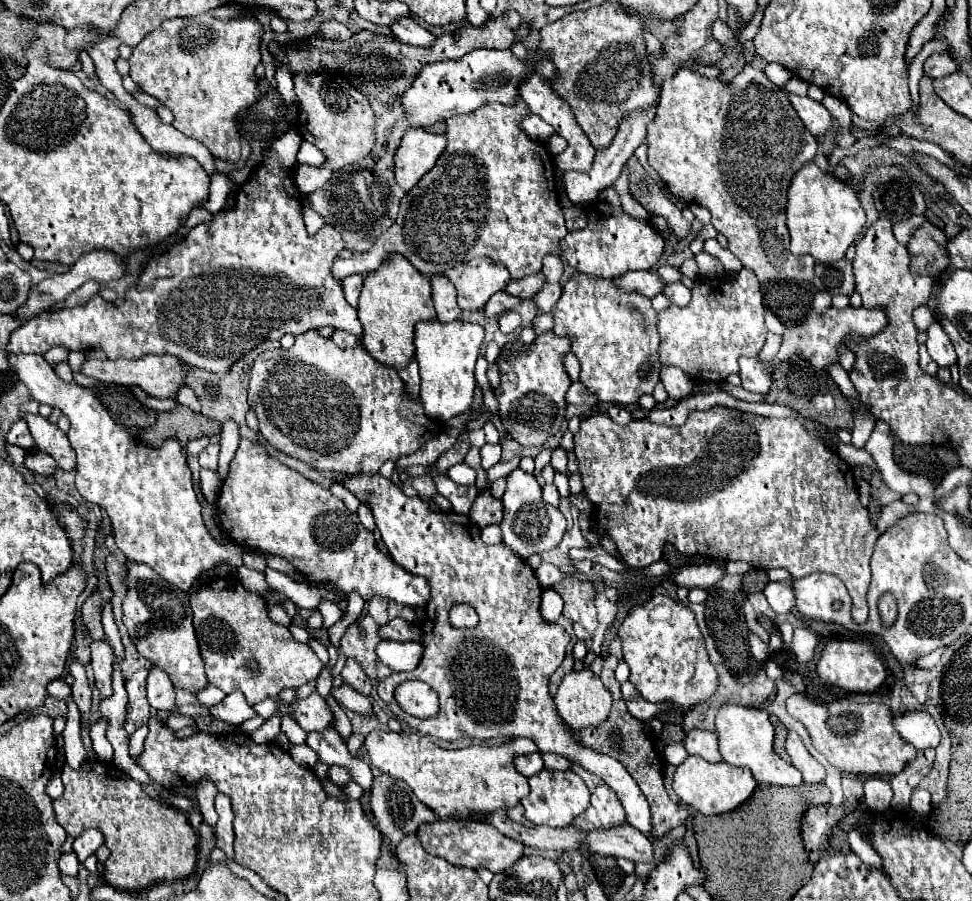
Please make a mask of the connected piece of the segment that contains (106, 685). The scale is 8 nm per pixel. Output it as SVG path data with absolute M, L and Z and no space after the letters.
M92 641L90 651L92 651L92 671L96 677L96 689L104 699L112 697L110 677L112 677L112 665L114 665L114 651L108 645L108 641Z

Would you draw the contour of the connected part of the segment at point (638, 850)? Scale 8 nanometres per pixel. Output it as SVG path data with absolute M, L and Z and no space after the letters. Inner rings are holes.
M632 825L614 827L612 831L592 831L592 835L588 837L588 847L592 847L592 853L624 857L634 863L654 861L652 845L648 843L648 839L644 839L644 835L640 835L640 831L632 829Z

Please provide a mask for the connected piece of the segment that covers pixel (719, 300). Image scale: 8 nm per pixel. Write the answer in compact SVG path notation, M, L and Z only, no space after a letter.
M742 269L732 279L696 279L692 299L686 307L670 305L658 313L658 361L660 367L680 367L692 379L722 383L728 375L738 371L740 355L754 357L762 351L766 333L760 283L750 269Z

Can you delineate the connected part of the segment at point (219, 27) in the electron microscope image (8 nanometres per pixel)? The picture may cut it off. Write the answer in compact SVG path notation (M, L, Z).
M224 5L196 17L170 19L132 49L130 77L174 113L174 127L180 133L206 145L214 157L236 161L240 143L234 117L260 97L254 69L262 61L262 33L262 23L244 5Z

